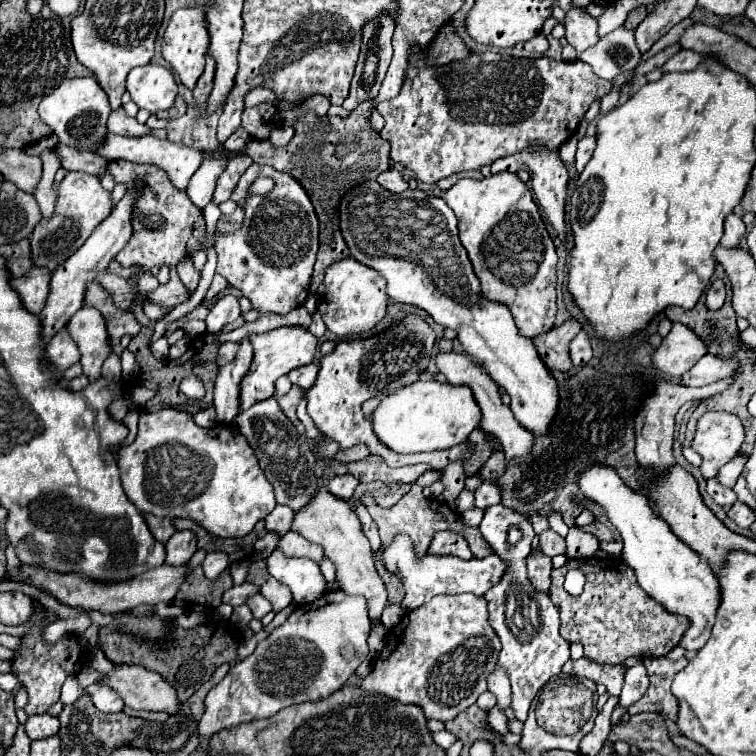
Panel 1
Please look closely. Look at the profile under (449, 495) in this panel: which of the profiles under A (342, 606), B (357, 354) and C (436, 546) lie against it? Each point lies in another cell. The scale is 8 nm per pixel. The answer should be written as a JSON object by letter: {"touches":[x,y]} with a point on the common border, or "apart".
{"A":"apart","B":{"touches":[453,462]},"C":"apart"}

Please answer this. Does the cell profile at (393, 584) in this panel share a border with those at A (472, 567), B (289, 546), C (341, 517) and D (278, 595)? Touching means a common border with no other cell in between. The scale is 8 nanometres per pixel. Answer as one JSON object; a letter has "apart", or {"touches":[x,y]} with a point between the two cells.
{"A":{"touches":[394,573]},"B":"apart","C":{"touches":[380,578]},"D":"apart"}

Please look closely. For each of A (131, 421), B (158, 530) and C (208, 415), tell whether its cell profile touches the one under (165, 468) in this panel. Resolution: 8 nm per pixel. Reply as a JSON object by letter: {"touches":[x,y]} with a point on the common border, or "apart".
{"A":{"touches":[135,433]},"B":{"touches":[159,516]},"C":{"touches":[201,425]}}

